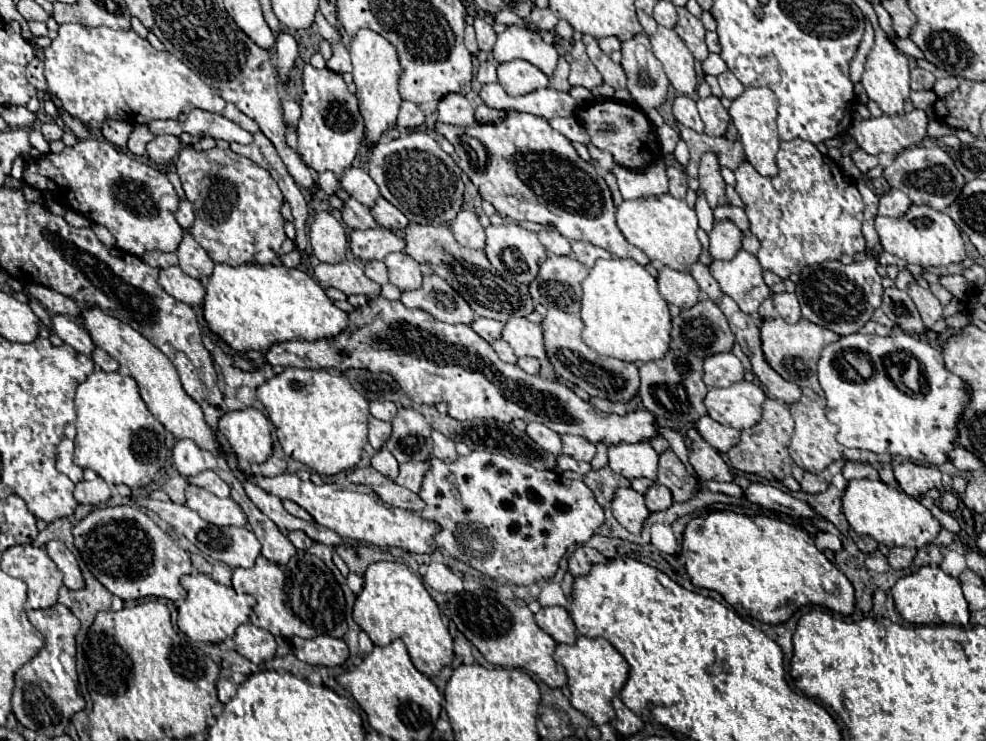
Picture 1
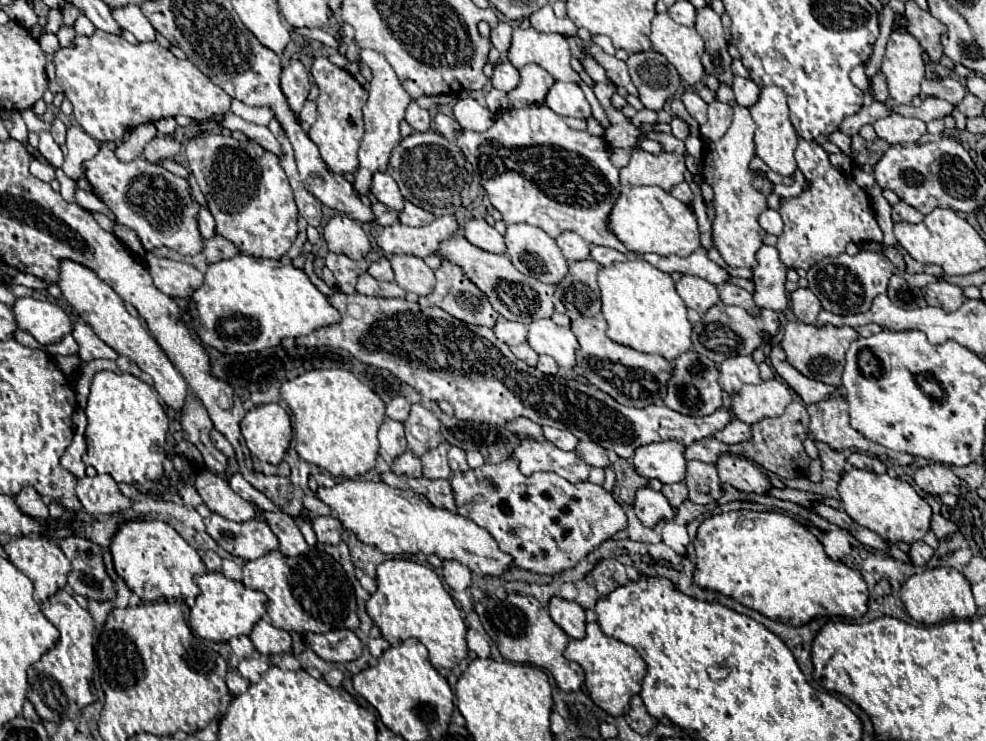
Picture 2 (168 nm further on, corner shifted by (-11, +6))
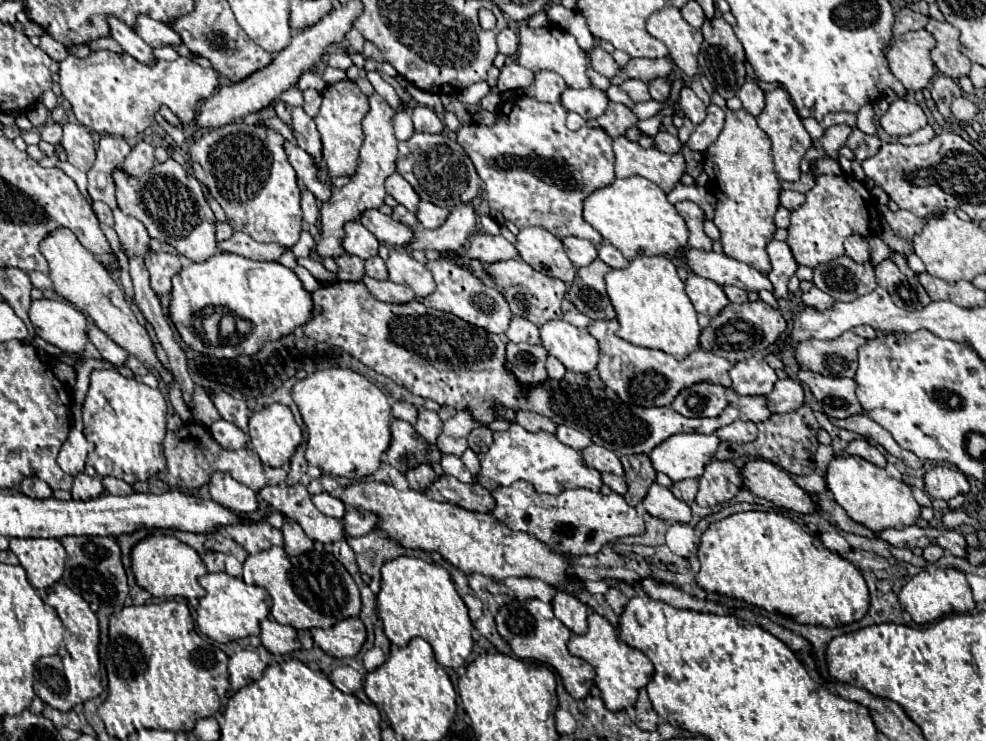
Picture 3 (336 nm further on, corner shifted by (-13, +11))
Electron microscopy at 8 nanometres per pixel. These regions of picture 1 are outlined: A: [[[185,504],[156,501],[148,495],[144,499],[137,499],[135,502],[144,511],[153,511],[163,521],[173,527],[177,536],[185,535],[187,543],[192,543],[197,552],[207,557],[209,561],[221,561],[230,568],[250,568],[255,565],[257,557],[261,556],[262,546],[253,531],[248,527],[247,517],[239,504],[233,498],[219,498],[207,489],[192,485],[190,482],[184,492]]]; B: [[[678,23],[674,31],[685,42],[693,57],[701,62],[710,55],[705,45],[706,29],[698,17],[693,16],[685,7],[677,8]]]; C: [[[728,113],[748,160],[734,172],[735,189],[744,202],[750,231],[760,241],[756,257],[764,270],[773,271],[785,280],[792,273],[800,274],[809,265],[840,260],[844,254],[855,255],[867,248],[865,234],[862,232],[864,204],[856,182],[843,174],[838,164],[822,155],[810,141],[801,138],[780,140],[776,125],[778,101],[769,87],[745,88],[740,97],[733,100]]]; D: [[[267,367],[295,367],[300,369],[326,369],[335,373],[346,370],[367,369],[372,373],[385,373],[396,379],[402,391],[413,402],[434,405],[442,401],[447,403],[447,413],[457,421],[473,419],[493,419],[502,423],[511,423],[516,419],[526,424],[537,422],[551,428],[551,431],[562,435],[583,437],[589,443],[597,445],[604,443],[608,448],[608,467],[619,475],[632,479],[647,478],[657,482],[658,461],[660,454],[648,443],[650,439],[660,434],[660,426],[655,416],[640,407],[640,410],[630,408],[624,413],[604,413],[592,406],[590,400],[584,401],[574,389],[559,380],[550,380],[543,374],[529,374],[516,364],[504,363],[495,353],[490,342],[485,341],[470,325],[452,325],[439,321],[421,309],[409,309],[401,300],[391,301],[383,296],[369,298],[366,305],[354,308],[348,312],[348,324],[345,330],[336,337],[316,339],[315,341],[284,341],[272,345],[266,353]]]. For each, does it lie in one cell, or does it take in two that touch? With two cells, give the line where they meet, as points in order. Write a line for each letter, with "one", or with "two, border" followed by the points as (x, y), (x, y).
A: two, border (183, 504), (189, 506), (204, 520), (218, 526), (236, 525), (247, 527)
B: one
C: two, border (780, 140), (775, 155), (778, 168), (778, 173), (775, 176), (762, 176), (747, 162)
D: two, border (647, 442), (623, 442), (609, 448)

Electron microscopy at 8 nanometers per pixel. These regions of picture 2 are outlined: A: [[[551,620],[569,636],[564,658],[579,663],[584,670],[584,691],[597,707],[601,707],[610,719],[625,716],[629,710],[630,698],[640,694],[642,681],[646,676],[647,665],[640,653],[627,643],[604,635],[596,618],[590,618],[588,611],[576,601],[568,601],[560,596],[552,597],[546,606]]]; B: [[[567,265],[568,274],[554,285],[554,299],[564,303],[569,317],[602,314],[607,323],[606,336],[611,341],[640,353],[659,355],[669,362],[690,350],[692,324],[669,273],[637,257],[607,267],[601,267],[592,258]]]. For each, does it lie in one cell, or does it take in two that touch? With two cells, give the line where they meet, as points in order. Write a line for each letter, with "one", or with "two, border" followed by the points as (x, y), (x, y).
A: two, border (588, 618), (584, 627), (584, 635), (581, 638), (569, 638)
B: two, border (602, 267), (596, 275), (596, 282), (600, 293), (601, 313)

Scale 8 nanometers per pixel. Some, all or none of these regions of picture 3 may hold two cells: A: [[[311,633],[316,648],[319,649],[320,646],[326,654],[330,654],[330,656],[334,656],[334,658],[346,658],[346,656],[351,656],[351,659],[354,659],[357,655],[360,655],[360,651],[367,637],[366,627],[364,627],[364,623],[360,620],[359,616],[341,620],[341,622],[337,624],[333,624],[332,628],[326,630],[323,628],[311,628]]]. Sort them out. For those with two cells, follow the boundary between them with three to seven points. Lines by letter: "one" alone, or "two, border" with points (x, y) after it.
A: one

